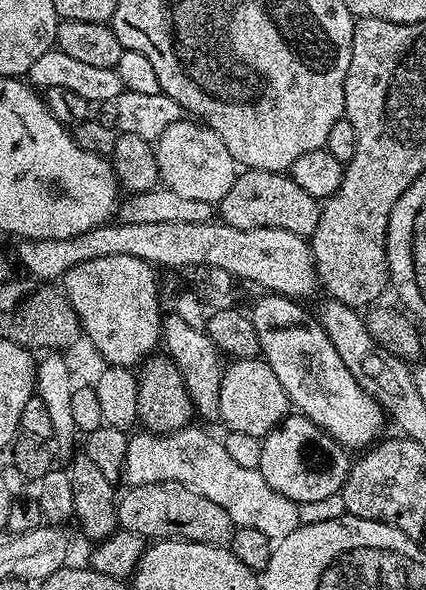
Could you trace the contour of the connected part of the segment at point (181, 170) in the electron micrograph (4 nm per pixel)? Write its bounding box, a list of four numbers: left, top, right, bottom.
[154,120,237,204]

